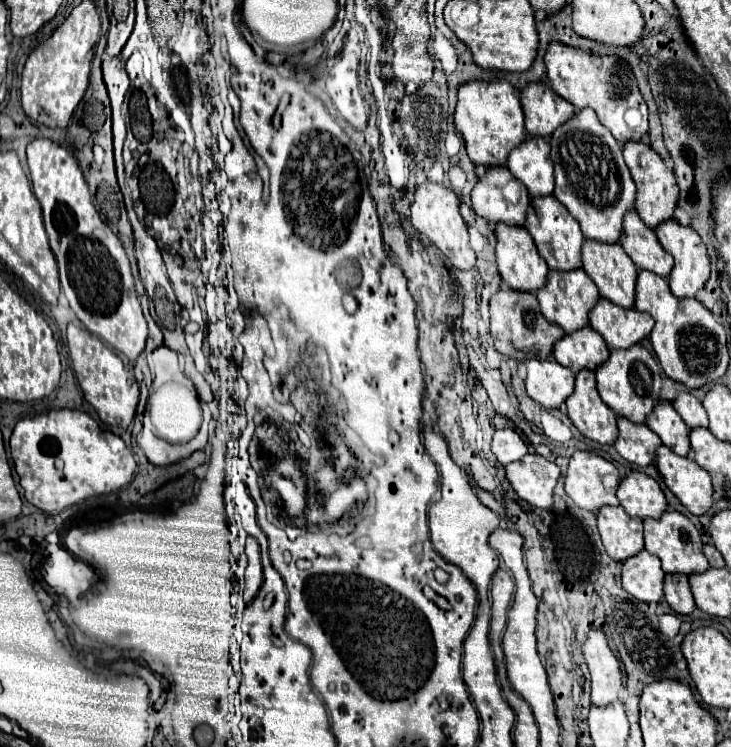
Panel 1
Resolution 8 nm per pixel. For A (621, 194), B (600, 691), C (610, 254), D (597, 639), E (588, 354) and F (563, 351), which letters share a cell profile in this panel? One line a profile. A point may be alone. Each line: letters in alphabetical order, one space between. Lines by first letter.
A
B D
C
E F

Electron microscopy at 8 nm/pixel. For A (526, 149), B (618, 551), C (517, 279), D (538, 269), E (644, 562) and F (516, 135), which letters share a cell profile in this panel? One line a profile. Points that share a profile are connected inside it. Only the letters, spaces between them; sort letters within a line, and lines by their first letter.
A
B
C D
E
F

